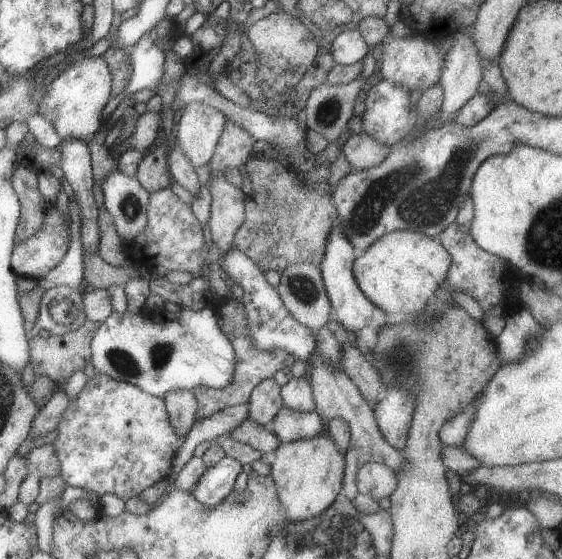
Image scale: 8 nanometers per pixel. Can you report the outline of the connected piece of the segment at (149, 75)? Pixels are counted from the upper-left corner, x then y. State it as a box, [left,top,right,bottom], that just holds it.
[102,32,165,119]

